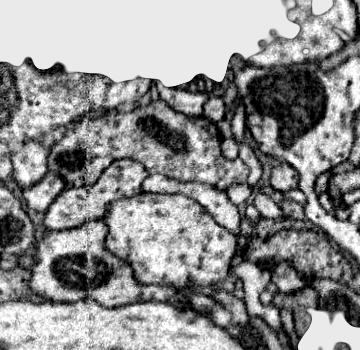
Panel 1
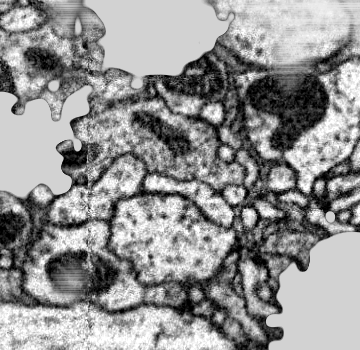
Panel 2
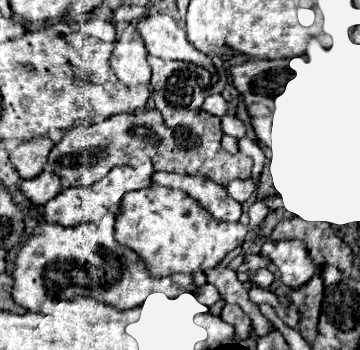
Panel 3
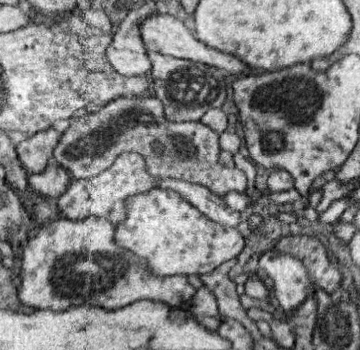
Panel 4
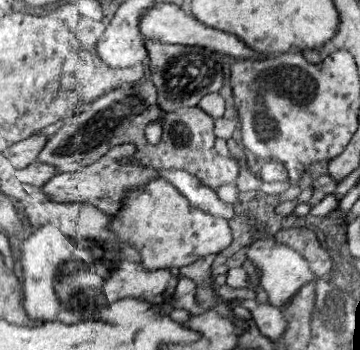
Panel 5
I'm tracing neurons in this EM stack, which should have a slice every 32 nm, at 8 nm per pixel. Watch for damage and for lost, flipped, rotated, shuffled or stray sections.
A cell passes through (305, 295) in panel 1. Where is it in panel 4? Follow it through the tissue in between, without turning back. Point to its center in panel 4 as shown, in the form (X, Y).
(303, 323)

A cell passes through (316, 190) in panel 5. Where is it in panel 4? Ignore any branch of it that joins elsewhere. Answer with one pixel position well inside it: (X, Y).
(335, 190)

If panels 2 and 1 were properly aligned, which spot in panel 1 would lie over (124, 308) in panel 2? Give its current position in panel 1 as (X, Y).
(122, 304)

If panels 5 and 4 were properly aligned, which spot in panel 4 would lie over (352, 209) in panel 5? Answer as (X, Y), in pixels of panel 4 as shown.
(357, 217)

